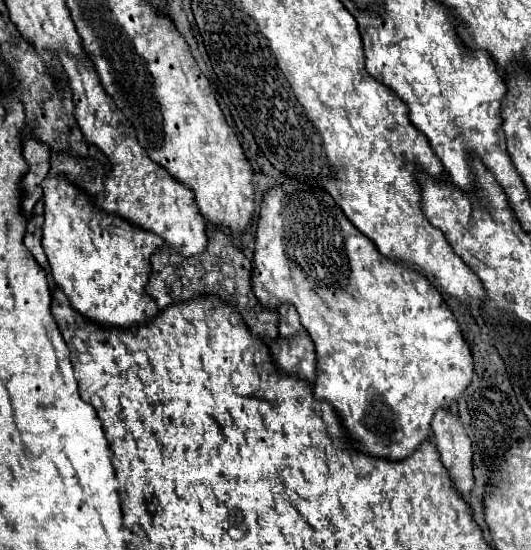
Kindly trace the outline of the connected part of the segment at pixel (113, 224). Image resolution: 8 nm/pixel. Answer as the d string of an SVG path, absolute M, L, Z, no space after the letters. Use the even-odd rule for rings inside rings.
M47 177L41 183L45 199L45 223L43 223L43 249L47 253L51 275L55 285L67 295L71 307L85 315L91 323L97 323L103 329L137 329L143 323L153 321L159 315L157 305L145 293L147 279L151 273L150 257L163 245L163 239L133 227L121 217L113 217L95 209L89 201L89 195L79 187L67 183L63 177Z

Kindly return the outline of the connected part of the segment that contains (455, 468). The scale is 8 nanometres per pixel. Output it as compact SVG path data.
M437 411L431 423L433 441L447 467L453 485L463 499L469 499L473 489L473 467L471 467L471 441L459 421L451 411Z

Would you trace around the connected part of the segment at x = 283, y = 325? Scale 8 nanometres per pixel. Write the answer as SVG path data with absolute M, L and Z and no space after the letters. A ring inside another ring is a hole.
M281 305L279 307L279 335L283 339L295 337L303 331L303 325L299 321L299 315L293 305Z

